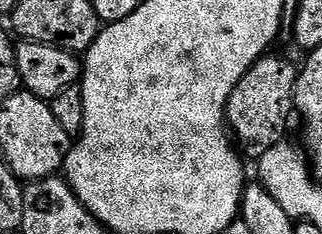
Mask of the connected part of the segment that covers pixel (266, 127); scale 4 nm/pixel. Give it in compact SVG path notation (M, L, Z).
M268 54L250 68L241 82L237 82L233 94L229 94L226 123L244 157L257 158L284 139L287 119L295 112L298 81L299 68L296 65L291 65L283 56Z

